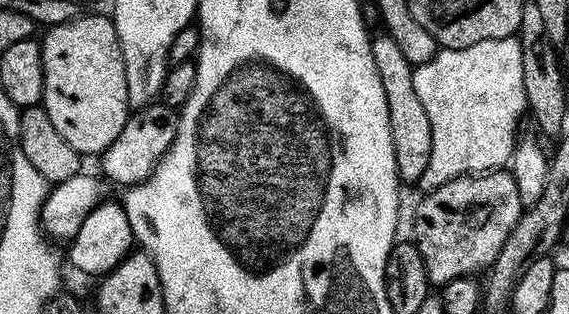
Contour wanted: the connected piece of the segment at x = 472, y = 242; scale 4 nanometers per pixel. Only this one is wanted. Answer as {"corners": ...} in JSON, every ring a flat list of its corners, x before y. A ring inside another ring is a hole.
{"corners":[[506,169,461,175,459,179,448,181,434,191,425,192,421,197,423,199,414,211,412,239,418,244,420,257,424,261,430,282,434,285,474,277,479,274,477,271,485,272,496,261,496,253,500,253,504,241,508,241,508,233,512,233,524,210,520,201,520,189,516,189,514,176]]}

